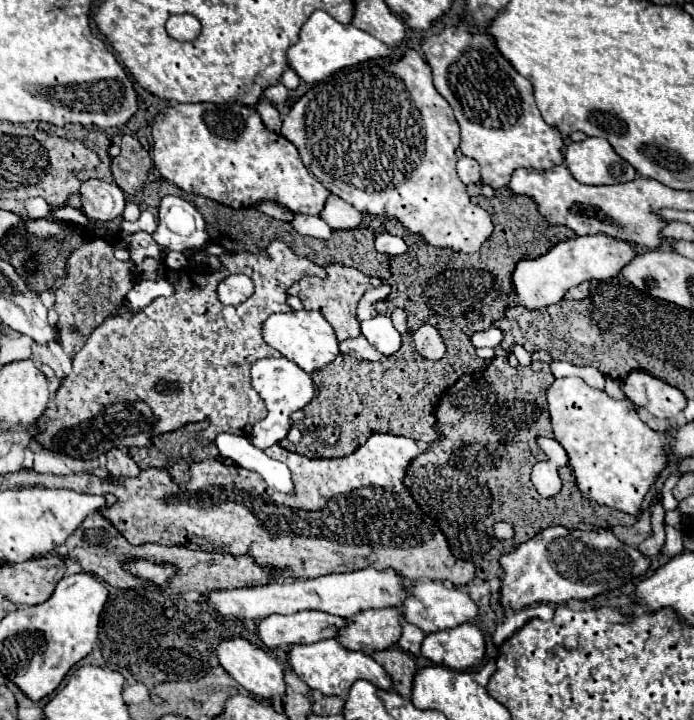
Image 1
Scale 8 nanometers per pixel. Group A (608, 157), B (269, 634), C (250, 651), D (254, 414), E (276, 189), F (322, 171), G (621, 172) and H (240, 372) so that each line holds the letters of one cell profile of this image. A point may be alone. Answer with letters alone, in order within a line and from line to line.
A G
B
C
D H
E
F

